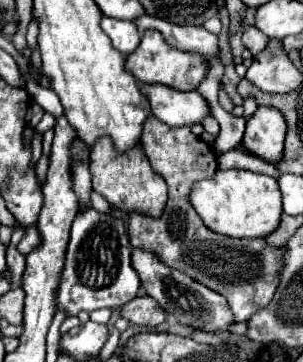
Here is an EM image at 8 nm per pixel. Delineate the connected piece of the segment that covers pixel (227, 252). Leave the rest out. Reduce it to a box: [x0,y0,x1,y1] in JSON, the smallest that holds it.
[129,115,283,323]

